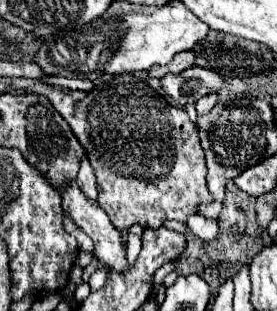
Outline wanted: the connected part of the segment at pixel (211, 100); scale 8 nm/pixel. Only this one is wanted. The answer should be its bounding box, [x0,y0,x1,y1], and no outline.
[195,94,217,116]

